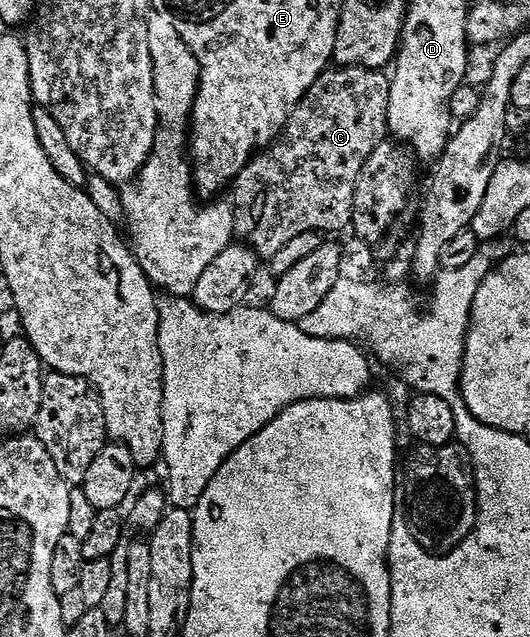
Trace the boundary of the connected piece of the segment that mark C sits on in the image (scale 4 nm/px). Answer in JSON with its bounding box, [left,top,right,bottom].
[229,66,391,260]

